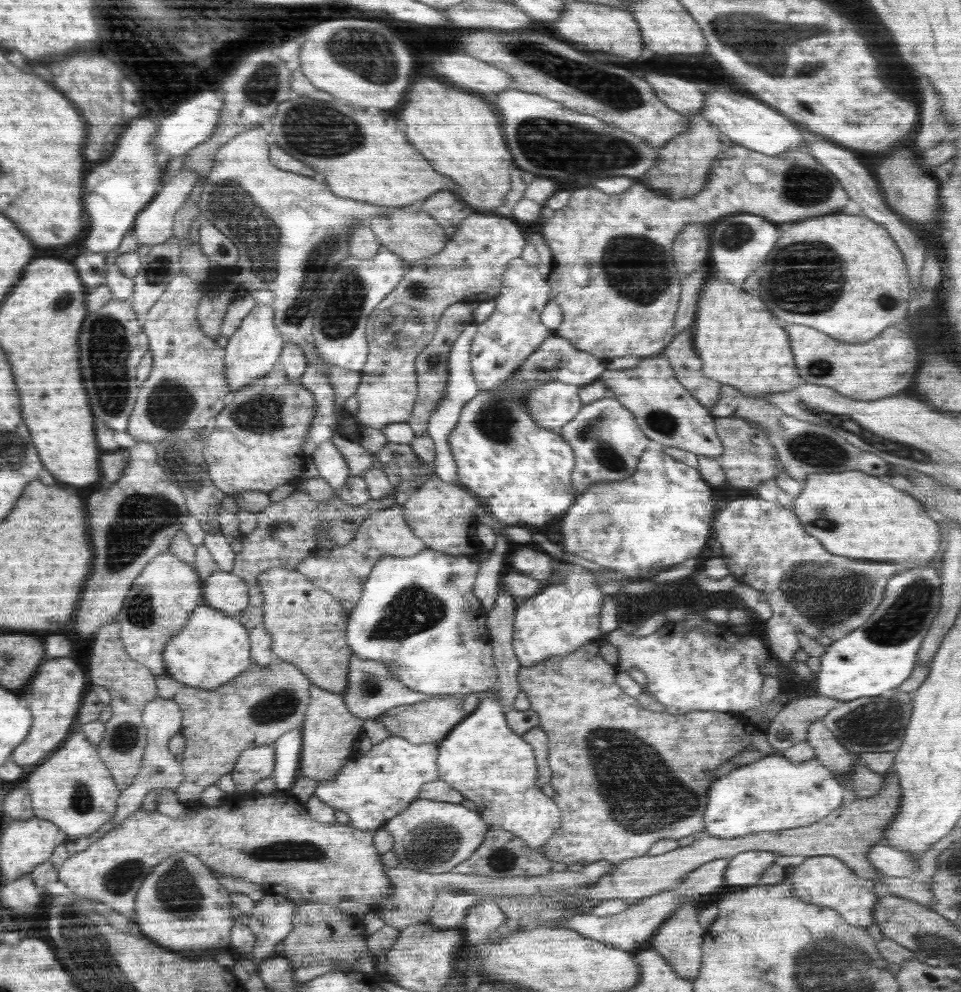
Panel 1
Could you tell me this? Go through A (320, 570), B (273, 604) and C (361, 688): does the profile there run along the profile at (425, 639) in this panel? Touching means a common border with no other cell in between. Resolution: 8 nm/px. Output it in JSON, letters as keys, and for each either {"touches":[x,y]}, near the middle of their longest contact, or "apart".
{"A":{"touches":[379,560]},"B":{"touches":[347,634]},"C":{"touches":[396,678]}}

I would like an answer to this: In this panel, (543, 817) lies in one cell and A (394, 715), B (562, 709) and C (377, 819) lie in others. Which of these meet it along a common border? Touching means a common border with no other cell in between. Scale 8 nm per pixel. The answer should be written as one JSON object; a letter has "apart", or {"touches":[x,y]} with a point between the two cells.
{"A":{"touches":[451,730]},"B":{"touches":[558,824]},"C":{"touches":[436,761]}}

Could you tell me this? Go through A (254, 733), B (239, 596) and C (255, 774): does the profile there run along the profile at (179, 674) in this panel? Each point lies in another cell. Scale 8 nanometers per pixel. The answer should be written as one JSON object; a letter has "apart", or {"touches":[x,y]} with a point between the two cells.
{"A":{"touches":[206,689]},"B":{"touches":[220,610]},"C":"apart"}

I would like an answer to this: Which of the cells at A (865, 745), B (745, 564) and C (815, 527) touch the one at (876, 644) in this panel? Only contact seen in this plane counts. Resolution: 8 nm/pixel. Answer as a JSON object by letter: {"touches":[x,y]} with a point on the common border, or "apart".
{"A":{"touches":[865,696]},"B":{"touches":[875,608]},"C":{"touches":[922,566]}}

